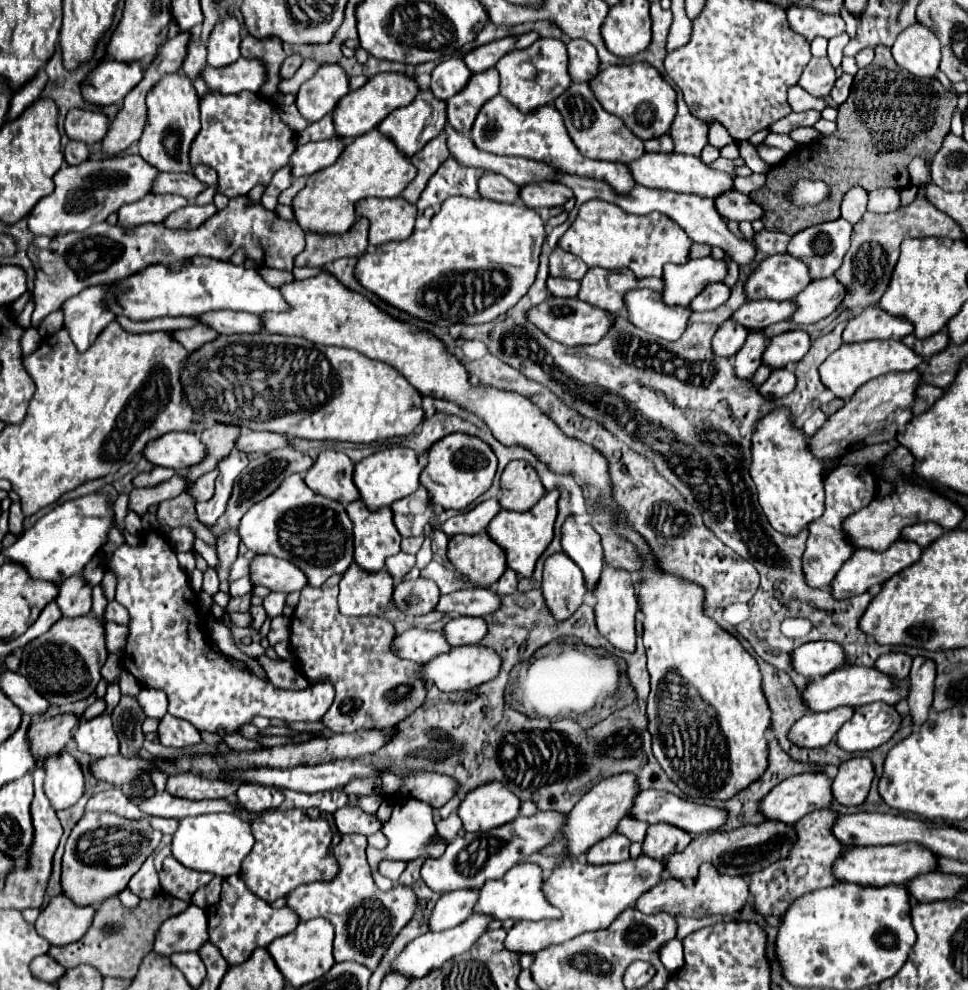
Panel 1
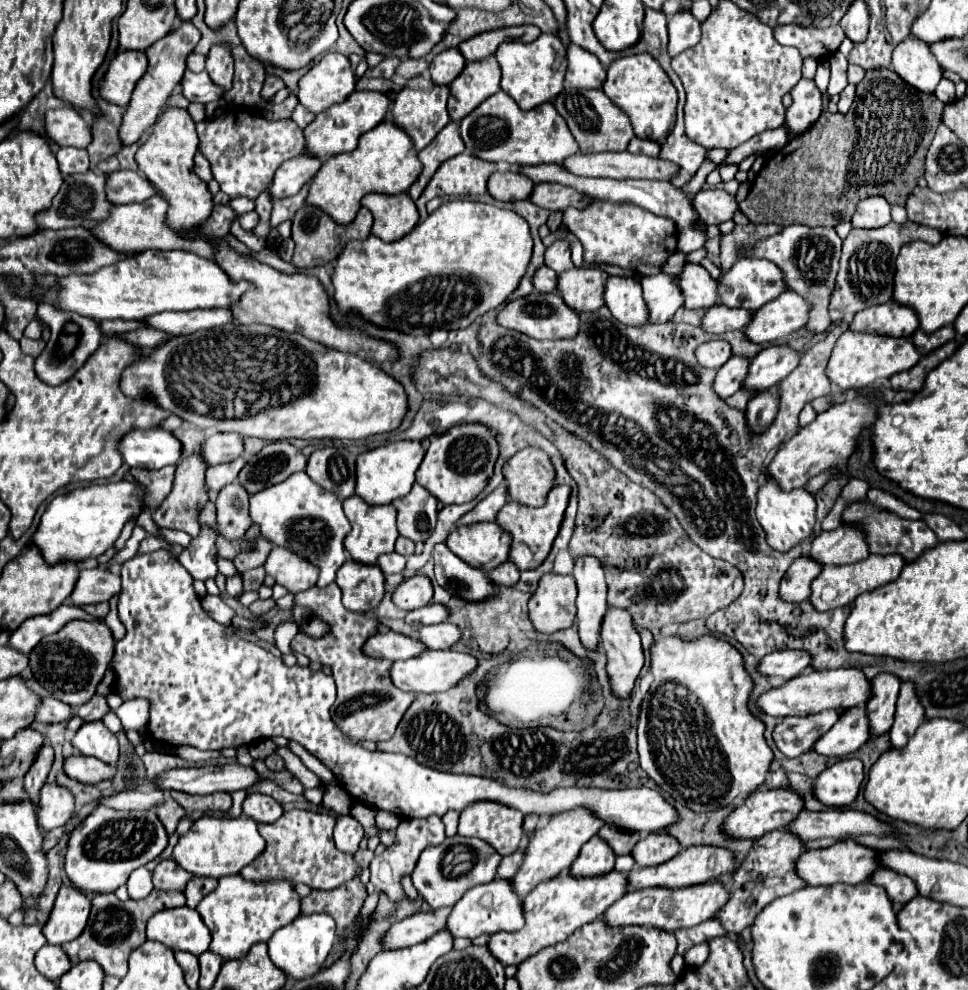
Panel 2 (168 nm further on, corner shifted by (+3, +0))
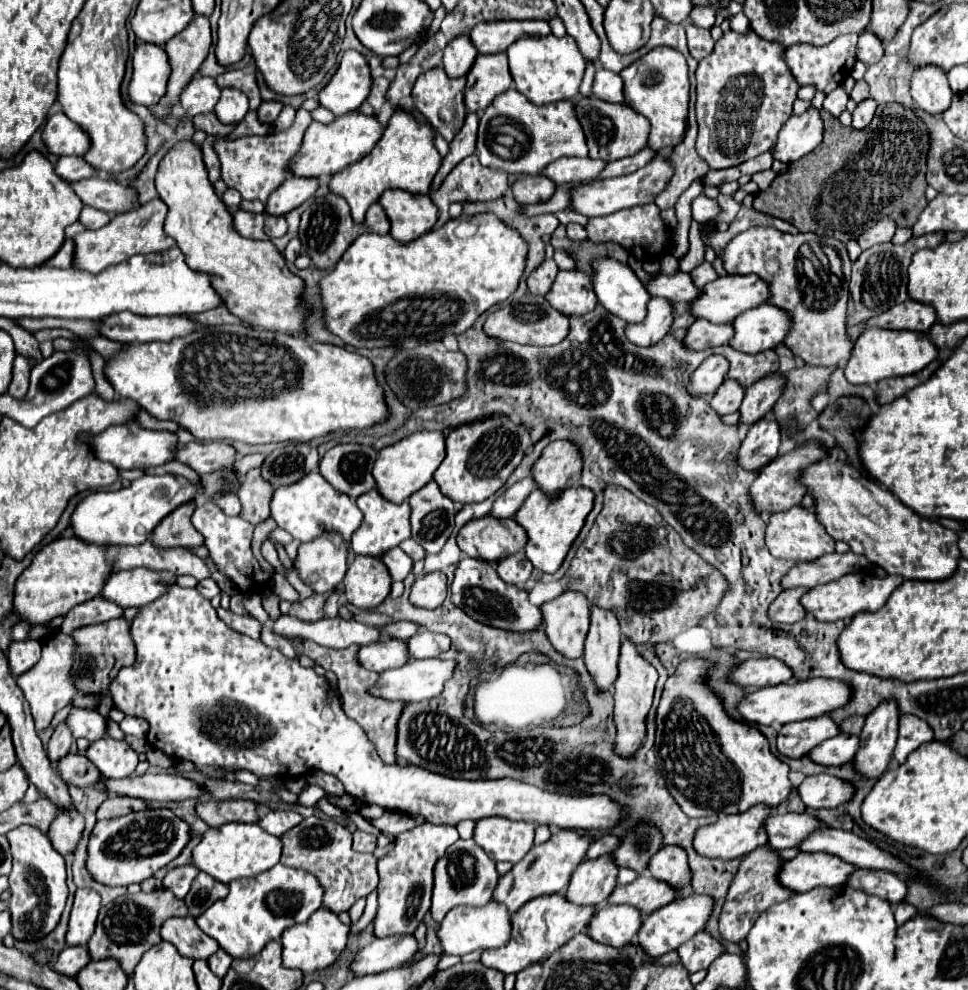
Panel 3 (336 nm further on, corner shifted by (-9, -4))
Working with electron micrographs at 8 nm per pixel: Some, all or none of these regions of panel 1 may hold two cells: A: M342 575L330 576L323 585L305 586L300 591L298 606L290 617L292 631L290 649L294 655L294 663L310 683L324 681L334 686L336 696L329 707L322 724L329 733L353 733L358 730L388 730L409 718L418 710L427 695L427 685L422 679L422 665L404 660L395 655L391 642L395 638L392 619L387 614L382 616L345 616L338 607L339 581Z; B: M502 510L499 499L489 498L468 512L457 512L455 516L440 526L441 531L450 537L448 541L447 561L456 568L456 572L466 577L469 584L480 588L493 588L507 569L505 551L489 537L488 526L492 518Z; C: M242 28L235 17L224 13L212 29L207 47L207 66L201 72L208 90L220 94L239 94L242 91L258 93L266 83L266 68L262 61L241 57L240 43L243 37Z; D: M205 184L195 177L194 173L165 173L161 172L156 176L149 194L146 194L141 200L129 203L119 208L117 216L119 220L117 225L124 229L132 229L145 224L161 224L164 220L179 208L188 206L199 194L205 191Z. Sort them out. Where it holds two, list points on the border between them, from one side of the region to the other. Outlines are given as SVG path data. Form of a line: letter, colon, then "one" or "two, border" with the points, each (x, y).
A: one
B: two, border (485, 532), (457, 533), (450, 537)
C: two, border (240, 57), (222, 67), (207, 65)
D: two, border (150, 193), (176, 194), (184, 197), (188, 202)

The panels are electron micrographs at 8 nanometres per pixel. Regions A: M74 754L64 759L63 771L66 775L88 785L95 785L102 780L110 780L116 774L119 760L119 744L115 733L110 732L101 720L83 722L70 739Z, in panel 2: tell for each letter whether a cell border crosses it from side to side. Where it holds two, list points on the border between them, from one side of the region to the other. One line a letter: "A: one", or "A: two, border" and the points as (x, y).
A: two, border (75, 752), (96, 757), (106, 763), (115, 765)

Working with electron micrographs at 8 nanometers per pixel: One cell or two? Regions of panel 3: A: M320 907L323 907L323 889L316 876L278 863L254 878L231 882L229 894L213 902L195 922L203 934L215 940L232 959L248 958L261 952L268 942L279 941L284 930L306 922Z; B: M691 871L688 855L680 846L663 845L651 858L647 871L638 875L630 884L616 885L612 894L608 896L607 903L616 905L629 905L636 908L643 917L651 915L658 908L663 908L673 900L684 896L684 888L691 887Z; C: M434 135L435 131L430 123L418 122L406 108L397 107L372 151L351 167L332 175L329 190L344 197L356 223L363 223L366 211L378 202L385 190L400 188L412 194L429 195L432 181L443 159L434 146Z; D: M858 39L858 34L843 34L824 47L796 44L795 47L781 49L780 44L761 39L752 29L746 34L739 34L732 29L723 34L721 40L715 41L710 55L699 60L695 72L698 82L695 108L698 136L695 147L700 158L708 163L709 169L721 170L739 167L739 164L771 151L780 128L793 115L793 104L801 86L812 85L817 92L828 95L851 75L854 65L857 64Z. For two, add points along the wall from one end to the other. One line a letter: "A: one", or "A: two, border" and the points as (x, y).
A: one
B: two, border (647, 871), (670, 886), (676, 892), (676, 898)
C: one
D: two, border (785, 49), (784, 62), (792, 78), (800, 87)

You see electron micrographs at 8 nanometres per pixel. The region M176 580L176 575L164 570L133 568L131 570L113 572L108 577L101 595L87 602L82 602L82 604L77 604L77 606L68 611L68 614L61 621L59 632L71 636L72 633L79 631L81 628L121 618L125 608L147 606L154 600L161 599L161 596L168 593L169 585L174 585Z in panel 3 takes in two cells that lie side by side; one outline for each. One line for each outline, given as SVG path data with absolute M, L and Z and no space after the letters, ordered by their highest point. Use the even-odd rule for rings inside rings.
M133 568L111 573L101 595L122 608L142 607L161 599L176 580L172 572Z
M98 595L92 600L77 604L63 617L59 632L71 636L75 631L87 626L101 624L108 620L121 618L125 608L108 600L105 596Z

